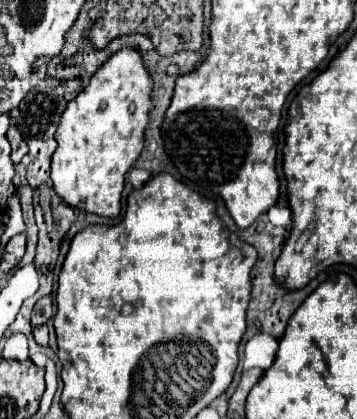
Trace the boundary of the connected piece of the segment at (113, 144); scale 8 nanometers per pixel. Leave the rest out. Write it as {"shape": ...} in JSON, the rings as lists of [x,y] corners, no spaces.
{"shape":[[[122,48],[92,76],[90,84],[68,102],[58,130],[58,148],[52,156],[50,178],[54,192],[72,208],[106,218],[120,214],[124,178],[144,148],[152,78],[144,72],[142,56],[134,48]]]}

